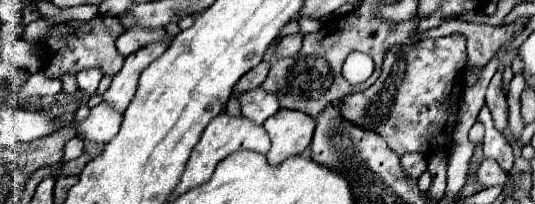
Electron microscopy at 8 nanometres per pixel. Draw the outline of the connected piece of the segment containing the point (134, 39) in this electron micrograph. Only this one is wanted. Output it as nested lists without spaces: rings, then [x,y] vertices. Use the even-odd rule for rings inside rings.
[[[128,29],[118,37],[118,53],[128,57],[128,53],[136,53],[138,49],[164,37],[166,37],[164,29]]]

